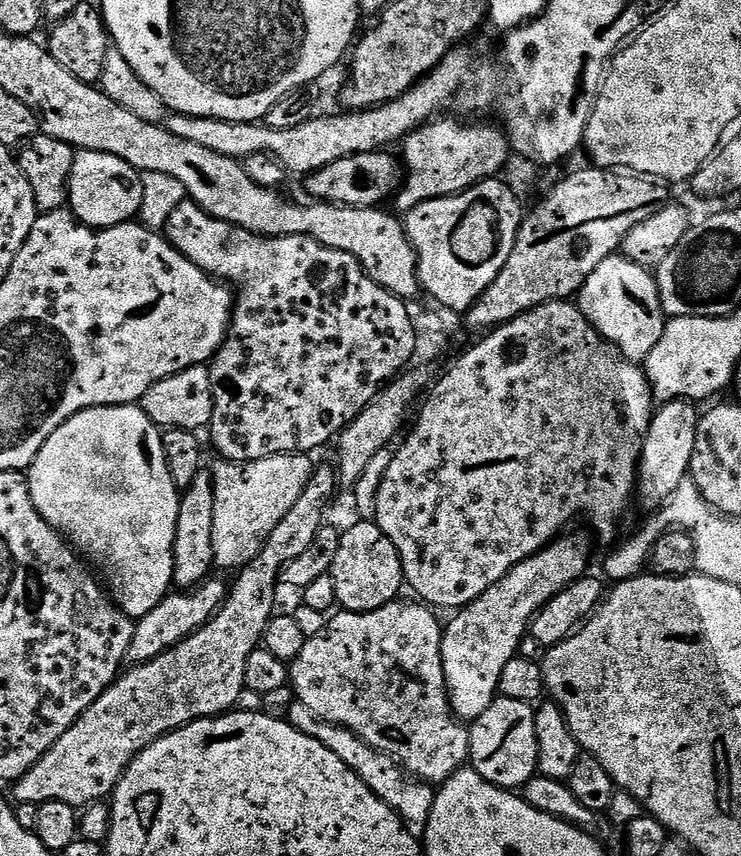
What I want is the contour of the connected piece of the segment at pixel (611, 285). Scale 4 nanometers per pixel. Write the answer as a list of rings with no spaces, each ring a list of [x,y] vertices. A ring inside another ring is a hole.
[[[610,255],[596,267],[594,274],[590,274],[580,288],[578,307],[596,333],[635,364],[643,365],[650,350],[658,346],[658,338],[662,338],[666,317],[655,275],[649,269],[630,262],[625,256]]]

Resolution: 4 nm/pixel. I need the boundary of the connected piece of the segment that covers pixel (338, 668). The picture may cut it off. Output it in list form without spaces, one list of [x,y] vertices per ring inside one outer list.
[[[420,602],[400,603],[369,612],[337,611],[322,634],[305,639],[302,654],[291,661],[290,684],[293,689],[296,687],[295,699],[310,706],[318,718],[349,728],[379,752],[393,756],[417,780],[439,786],[465,767],[469,759],[469,729],[456,719],[448,700],[448,683],[442,666],[444,628],[436,621],[437,613]]]

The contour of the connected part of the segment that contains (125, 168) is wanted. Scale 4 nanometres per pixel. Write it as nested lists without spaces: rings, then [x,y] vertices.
[[[76,152],[70,170],[66,204],[73,216],[88,228],[113,228],[127,224],[142,207],[142,176],[122,158],[101,152]]]

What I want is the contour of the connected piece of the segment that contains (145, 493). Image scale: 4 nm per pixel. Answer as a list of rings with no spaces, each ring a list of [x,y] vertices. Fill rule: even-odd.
[[[116,404],[112,408],[88,408],[85,412],[78,413],[77,416],[71,416],[66,423],[58,426],[58,430],[54,430],[54,434],[50,434],[50,438],[46,438],[42,450],[38,450],[32,467],[27,469],[26,475],[28,493],[40,517],[54,531],[65,537],[69,545],[99,573],[111,599],[120,611],[132,617],[133,621],[138,621],[146,614],[150,614],[150,610],[154,610],[154,606],[158,606],[158,602],[162,602],[165,596],[169,595],[170,589],[173,587],[174,538],[178,526],[181,493],[174,486],[174,482],[170,478],[170,470],[166,466],[164,438],[161,429],[157,428],[156,423],[144,413],[143,408],[136,404]]]

